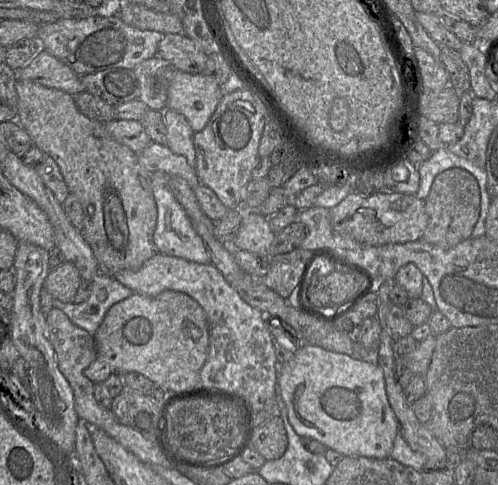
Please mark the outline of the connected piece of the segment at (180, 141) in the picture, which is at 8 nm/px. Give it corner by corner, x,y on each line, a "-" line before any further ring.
166,108
163,115
166,126
166,146
173,153
185,157
188,164
195,167
194,131
190,124
183,115
172,109

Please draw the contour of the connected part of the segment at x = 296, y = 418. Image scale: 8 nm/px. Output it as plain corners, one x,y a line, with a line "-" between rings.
303,343
291,360
278,364
278,386
288,410
289,422
302,438
314,438
343,456
390,457
399,423
389,404
383,370
378,364

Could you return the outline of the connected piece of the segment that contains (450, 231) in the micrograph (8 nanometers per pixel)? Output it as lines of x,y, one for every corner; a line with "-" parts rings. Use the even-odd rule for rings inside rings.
450,168
439,173
425,199
428,225
422,239
434,246
449,249
471,238
481,211
480,189
477,180
461,168

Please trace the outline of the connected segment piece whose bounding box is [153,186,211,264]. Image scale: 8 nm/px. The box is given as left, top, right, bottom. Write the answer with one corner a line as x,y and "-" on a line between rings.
154,186
154,199
157,207
157,223
153,234
153,243
159,254
183,258
199,264
210,264
211,259
201,237
186,211
175,198
168,186

